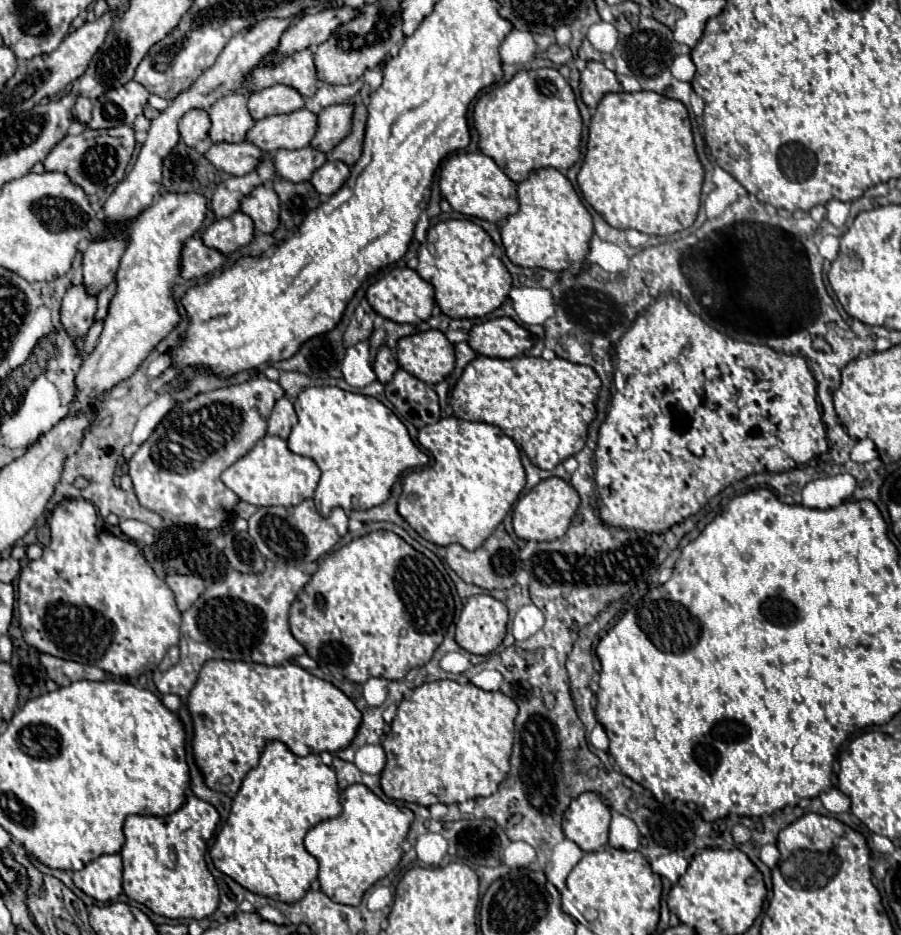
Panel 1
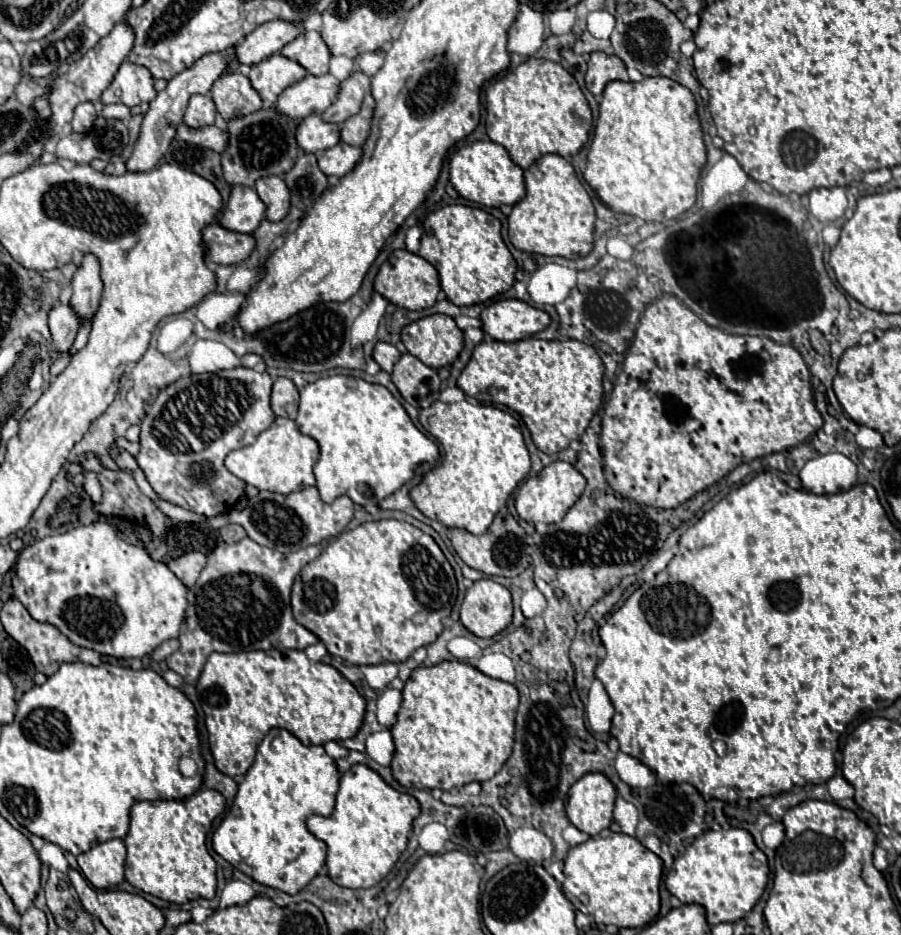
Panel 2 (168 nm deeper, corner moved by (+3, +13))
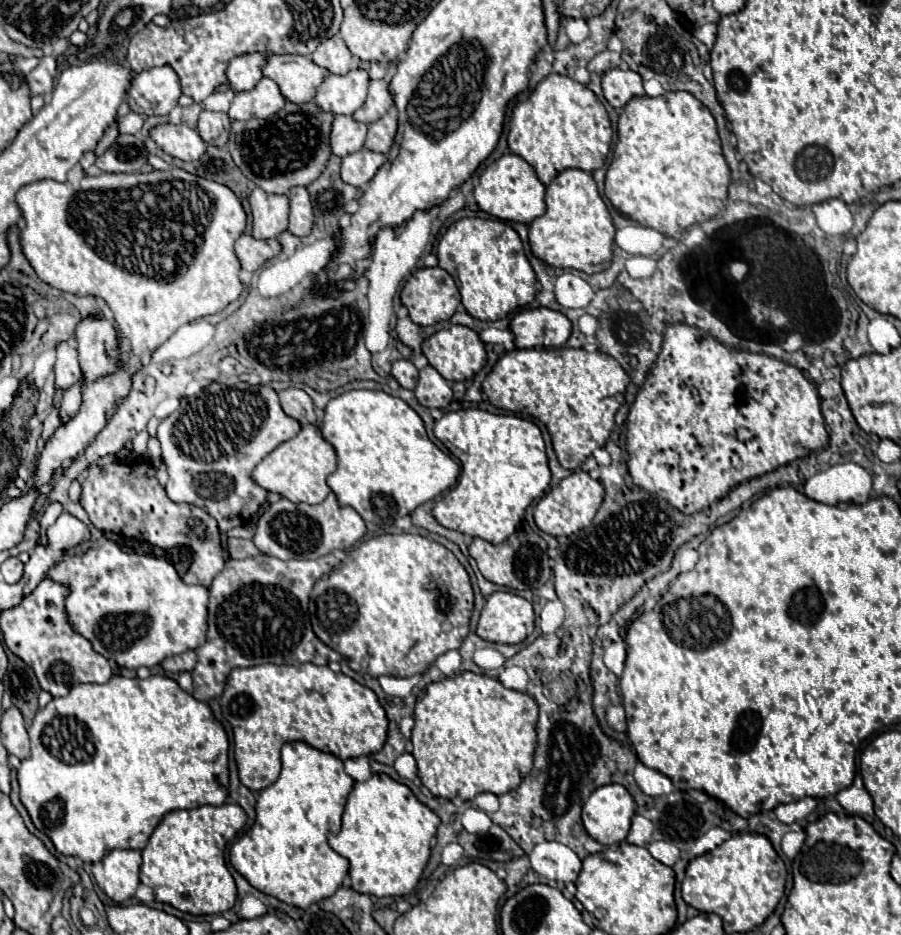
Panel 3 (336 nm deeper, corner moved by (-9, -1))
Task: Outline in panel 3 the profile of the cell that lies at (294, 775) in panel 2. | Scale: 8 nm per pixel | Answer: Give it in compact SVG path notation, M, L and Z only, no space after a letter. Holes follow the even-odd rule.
M287 742L281 750L281 760L283 770L279 780L259 792L255 806L257 818L253 828L231 846L231 864L263 894L275 896L281 902L297 908L307 908L323 898L333 896L333 892L337 892L349 872L349 860L339 856L329 846L327 834L339 832L343 808L355 780L345 772L343 762L337 756L333 756L331 752L321 752L305 742Z

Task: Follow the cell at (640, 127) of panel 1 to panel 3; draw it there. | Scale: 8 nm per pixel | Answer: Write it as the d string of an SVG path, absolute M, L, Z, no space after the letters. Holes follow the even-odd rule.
M667 92L659 98L633 98L619 114L619 142L605 176L605 196L627 218L649 226L665 236L677 236L693 224L701 224L723 212L727 186L731 180L729 166L721 152L721 140L715 120L689 92Z

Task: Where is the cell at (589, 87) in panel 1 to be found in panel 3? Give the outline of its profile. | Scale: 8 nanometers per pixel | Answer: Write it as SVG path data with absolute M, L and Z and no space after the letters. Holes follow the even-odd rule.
M613 68L607 70L601 78L603 82L603 92L607 102L619 112L623 110L623 106L635 98L635 96L645 96L643 90L643 80L637 72L633 70L621 70L621 68Z

